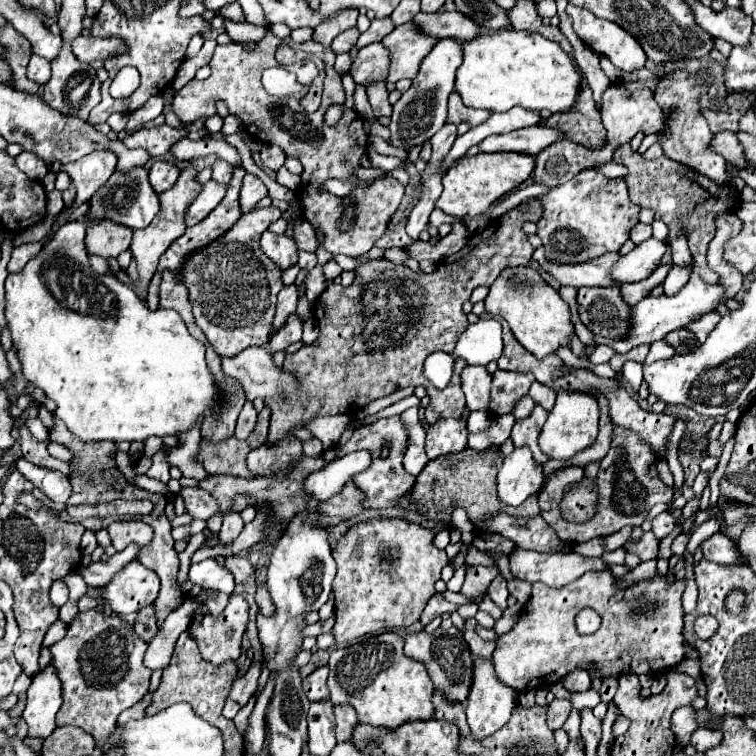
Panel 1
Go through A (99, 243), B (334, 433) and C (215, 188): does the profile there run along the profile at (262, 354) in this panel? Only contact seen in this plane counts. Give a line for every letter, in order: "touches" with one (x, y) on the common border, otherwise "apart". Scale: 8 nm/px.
A: apart
B: apart
C: apart

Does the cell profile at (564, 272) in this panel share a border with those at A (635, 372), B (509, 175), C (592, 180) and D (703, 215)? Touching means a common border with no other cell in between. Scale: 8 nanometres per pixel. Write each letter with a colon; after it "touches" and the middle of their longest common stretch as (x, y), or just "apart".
A: apart
B: apart
C: touches (577, 262)
D: apart

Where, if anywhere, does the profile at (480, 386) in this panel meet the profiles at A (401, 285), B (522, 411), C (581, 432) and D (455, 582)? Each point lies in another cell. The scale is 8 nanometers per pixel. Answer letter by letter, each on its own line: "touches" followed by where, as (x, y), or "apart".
A: touches (460, 385)
B: apart
C: apart
D: apart

